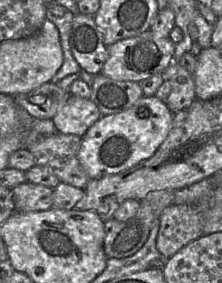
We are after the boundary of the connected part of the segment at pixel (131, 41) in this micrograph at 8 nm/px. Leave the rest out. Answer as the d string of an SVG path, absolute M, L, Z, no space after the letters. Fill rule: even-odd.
M150 30L107 47L108 58L101 74L119 81L141 82L154 74L163 73L173 62L175 44L169 37L156 37Z

